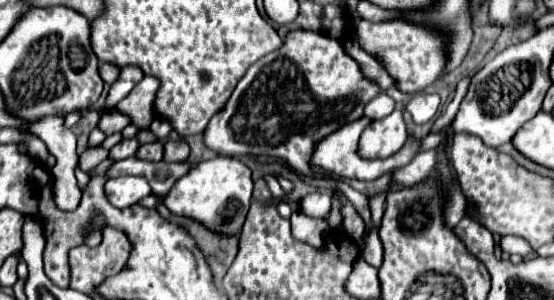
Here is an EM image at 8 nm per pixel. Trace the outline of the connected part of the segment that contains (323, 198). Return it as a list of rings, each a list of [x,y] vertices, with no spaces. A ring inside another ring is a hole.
[[[312,193],[300,199],[300,213],[314,217],[314,219],[328,219],[332,211],[332,195],[326,193]]]

